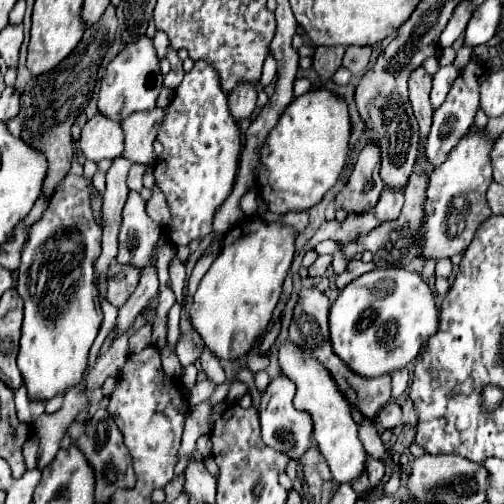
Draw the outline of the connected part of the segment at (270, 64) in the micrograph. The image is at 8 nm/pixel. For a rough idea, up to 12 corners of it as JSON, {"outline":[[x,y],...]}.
{"outline":[[266,58],[262,72],[262,86],[268,86],[276,76],[276,60]]}

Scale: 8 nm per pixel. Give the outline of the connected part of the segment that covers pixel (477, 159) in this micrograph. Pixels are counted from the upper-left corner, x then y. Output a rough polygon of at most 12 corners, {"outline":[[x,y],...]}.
{"outline":[[472,130],[432,170],[422,260],[470,246],[490,216],[492,146]]}

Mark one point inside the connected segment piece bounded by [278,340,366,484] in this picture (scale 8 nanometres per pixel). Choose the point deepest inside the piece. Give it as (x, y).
(335, 432)

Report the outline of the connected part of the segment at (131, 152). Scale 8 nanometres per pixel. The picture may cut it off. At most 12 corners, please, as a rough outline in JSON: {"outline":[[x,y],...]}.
{"outline":[[164,108],[136,112],[122,122],[122,158],[154,160]]}

